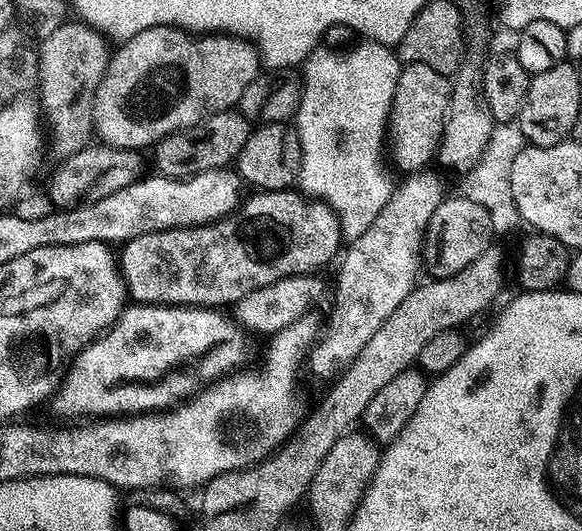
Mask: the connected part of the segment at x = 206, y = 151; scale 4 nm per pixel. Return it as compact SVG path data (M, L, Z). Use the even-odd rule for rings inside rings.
M226 111L205 117L198 125L180 129L178 133L169 133L152 146L153 165L157 168L154 170L163 177L182 178L232 166L239 151L243 151L243 143L247 143L250 132L251 122L238 111Z

